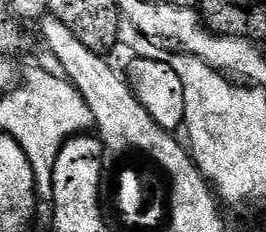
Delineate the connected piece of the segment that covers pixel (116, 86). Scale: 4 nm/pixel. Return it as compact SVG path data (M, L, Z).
M47 16L42 19L43 38L47 41L47 46L51 49L53 57L59 61L62 73L68 82L71 82L79 90L89 104L94 129L97 131L98 139L103 143L103 149L107 154L111 152L124 152L139 146L140 149L147 150L147 153L155 155L167 170L171 171L171 176L175 181L175 202L187 202L187 198L207 198L207 193L212 190L199 167L195 165L194 158L191 157L188 147L175 139L176 135L170 130L166 130L147 111L138 100L122 73L119 74L106 62L104 55L97 50L85 48L61 20L54 16Z

